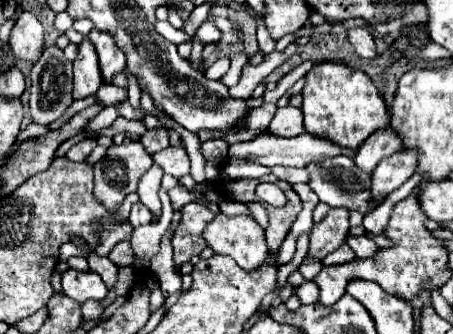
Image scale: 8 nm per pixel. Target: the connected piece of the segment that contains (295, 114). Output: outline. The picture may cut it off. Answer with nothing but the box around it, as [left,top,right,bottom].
[269,106,303,138]

